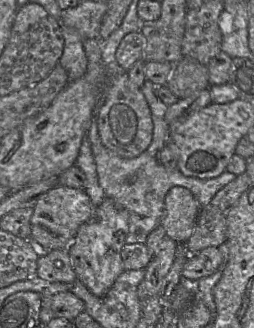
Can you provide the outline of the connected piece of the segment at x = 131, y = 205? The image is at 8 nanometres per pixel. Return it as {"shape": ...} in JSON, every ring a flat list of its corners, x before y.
{"shape":[[146,80,141,87,151,110,154,133,150,146,139,156,124,158,108,150,100,139,95,116,88,131,87,138,92,147,100,187,103,189,105,196,114,201,117,208,125,208,129,212,127,244,145,243,149,233,160,225,165,213,165,197,172,187,181,186,189,189,200,205,204,207,210,203,219,190,236,178,236,175,227,170,219,176,209,179,188,177,177,168,167,169,158,162,158,152,170,141,169,125,165,120,168,106,156,96,155,88,156,85,150,80]]}

